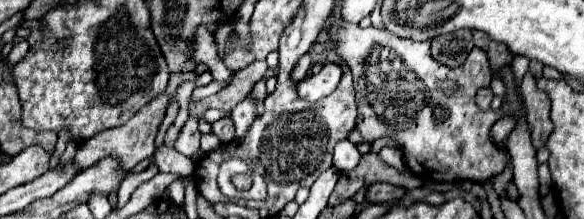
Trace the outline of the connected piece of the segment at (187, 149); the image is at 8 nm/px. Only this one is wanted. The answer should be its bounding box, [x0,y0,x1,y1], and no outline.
[175,118,201,158]

